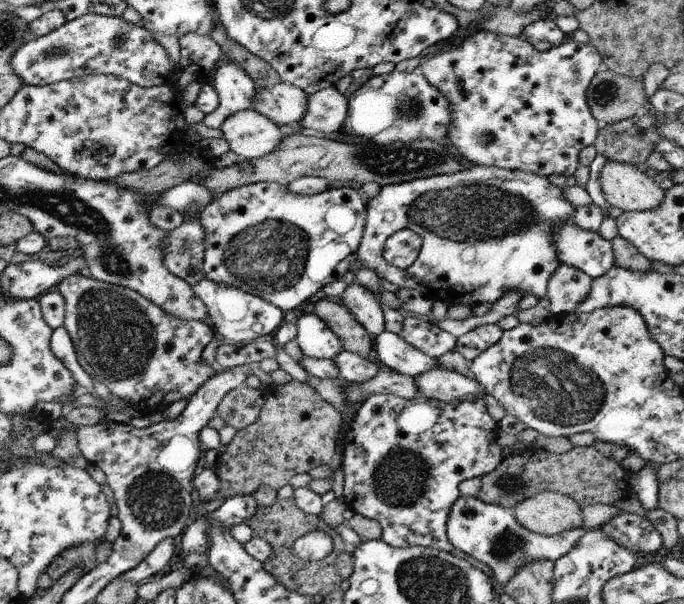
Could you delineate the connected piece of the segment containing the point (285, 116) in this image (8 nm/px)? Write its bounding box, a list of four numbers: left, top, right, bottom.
[252,82,308,126]

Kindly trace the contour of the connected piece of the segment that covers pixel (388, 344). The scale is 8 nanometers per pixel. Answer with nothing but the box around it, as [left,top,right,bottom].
[372,331,447,377]

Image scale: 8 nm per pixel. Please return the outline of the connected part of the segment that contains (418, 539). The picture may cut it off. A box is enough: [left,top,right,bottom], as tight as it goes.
[340,394,502,553]

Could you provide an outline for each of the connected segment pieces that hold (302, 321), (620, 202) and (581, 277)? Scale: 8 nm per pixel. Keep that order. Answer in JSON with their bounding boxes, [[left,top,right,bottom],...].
[[294,314,342,359],[599,161,665,211],[545,265,592,316]]

